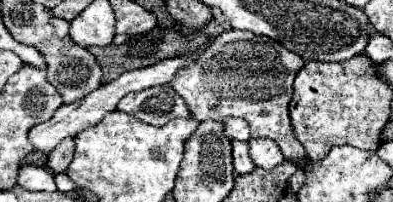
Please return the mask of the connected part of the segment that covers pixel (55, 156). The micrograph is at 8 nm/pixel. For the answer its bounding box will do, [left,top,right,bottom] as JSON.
[48,138,74,172]

